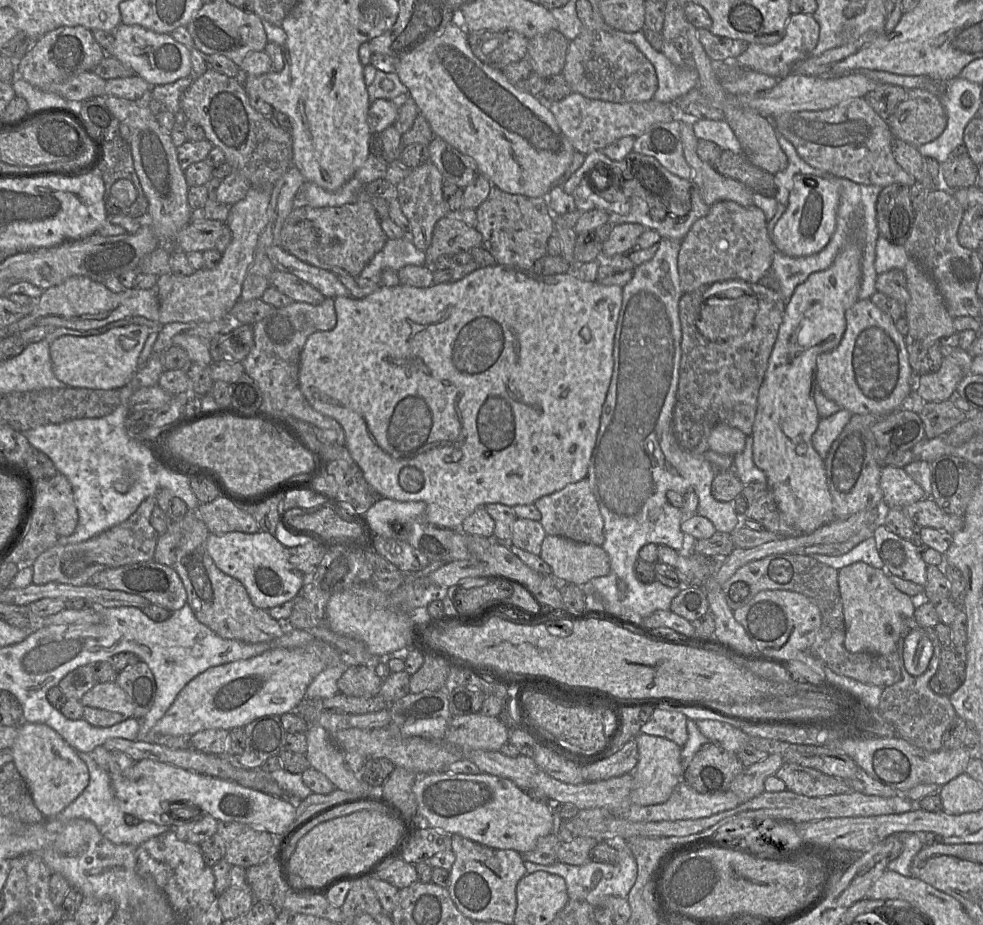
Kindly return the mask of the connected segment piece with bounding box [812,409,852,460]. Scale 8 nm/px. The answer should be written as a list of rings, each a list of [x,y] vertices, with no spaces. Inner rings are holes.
[[[840,409],[829,417],[820,418],[818,427],[812,435],[812,445],[822,459],[826,459],[832,443],[842,432],[851,416],[849,411]]]

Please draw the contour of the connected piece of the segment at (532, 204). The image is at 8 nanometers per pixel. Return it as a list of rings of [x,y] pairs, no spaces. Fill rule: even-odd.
[[[492,185],[488,197],[475,210],[477,214],[476,229],[483,238],[482,245],[495,258],[497,264],[532,270],[534,263],[547,254],[547,243],[554,234],[554,218],[550,211],[546,196],[531,198],[524,195],[510,194]]]

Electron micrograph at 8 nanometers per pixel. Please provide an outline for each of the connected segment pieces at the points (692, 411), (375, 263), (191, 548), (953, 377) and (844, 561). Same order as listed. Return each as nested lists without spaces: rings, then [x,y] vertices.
[[[760,282],[749,284],[758,300],[752,325],[743,335],[713,342],[703,337],[697,328],[701,307],[703,304],[708,306],[710,298],[706,287],[684,293],[679,300],[681,359],[672,417],[672,433],[679,446],[701,455],[710,449],[708,437],[718,423],[727,423],[745,435],[752,435],[759,388],[768,368],[787,302],[776,290]]]
[[[411,237],[387,239],[385,246],[361,271],[360,277],[381,284],[381,274],[385,269],[399,271],[407,265],[423,266],[426,264],[425,251],[419,250]]]
[[[189,510],[181,520],[176,520],[176,522],[183,529],[183,537],[177,548],[173,568],[182,580],[187,593],[187,603],[198,621],[222,638],[245,643],[270,642],[281,637],[285,632],[279,622],[273,619],[268,611],[253,605],[246,588],[239,580],[225,574],[215,565],[207,550],[207,539],[210,531],[199,515]]]
[[[945,356],[937,372],[917,376],[915,391],[925,402],[949,400],[965,373],[951,358]]]
[[[874,536],[862,541],[848,553],[841,556],[826,556],[826,555],[811,555],[818,562],[830,566],[837,571],[841,568],[853,564],[855,562],[864,562],[874,568],[884,569],[883,561],[881,560],[876,549]]]

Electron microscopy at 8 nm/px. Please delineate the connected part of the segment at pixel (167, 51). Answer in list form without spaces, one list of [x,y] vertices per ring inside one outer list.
[[[121,23],[113,35],[114,43],[108,55],[129,66],[135,75],[143,78],[151,87],[170,84],[192,75],[191,50],[170,34],[157,33],[140,25]]]

